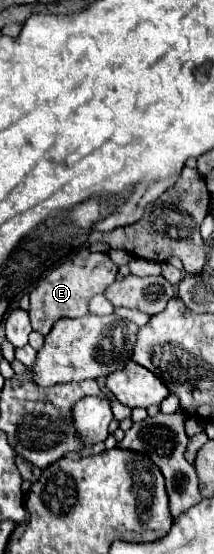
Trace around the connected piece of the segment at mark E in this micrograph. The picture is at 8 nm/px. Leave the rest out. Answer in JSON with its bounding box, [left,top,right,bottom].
[28,248,118,334]

